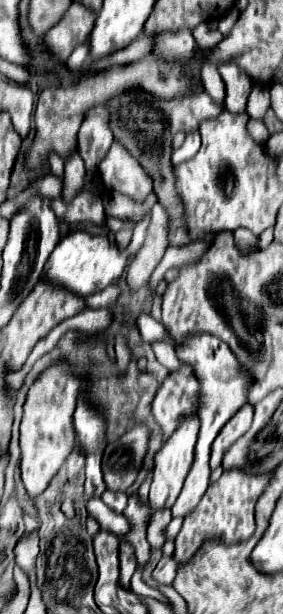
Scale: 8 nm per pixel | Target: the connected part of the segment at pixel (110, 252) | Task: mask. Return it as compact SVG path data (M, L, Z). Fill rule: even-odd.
M146 214L142 218L142 222L138 222L126 250L120 250L118 246L114 246L108 236L94 236L88 232L70 232L66 238L62 238L58 242L54 254L48 258L48 262L44 266L44 278L42 280L48 284L54 284L54 286L64 286L70 292L84 296L84 298L90 294L102 292L106 286L110 286L122 274L128 256L136 254L140 250L140 246L146 240L148 224L150 224L150 214Z

